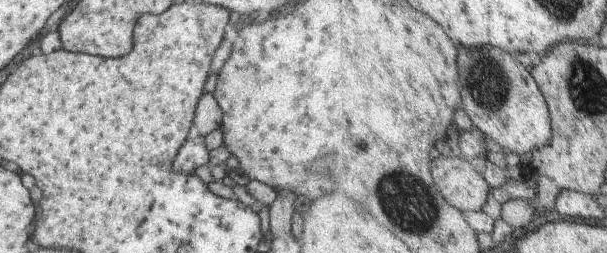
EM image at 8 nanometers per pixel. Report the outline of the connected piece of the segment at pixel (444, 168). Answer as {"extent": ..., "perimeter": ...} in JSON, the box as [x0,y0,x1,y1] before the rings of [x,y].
{"extent":[431,155,490,211],"perimeter":[[[439,155],[431,162],[435,188],[459,211],[481,211],[489,200],[490,187],[463,156]]]}

